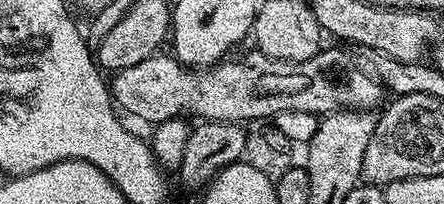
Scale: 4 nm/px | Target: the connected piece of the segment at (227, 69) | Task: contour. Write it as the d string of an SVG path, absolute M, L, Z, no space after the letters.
M319 48L312 59L303 61L281 61L257 51L246 53L235 61L223 59L217 65L191 67L182 65L173 55L155 55L136 63L136 67L124 67L113 74L108 88L112 100L123 114L131 113L142 121L157 123L185 118L191 113L202 121L232 121L235 123L258 123L263 119L273 119L282 111L306 111L317 115L340 113L343 111L374 111L383 104L384 88L381 81L371 77L353 56L342 49Z

